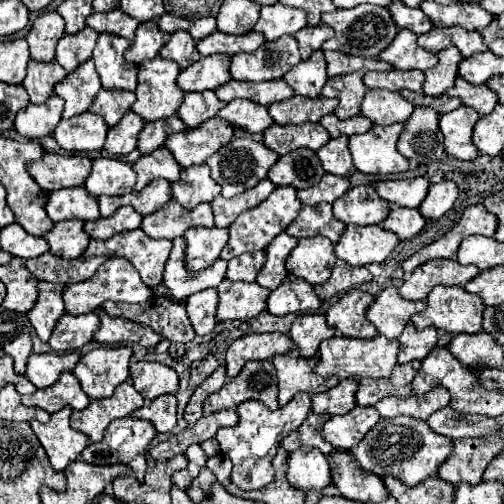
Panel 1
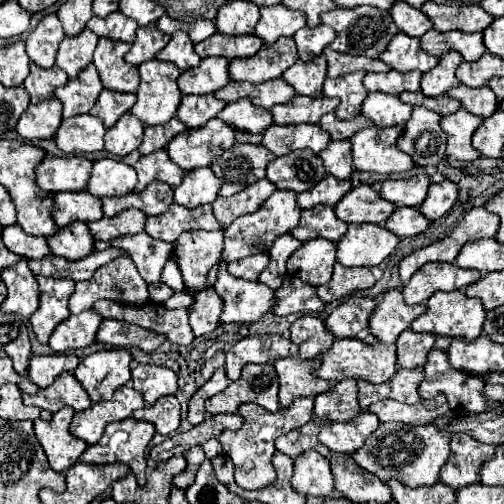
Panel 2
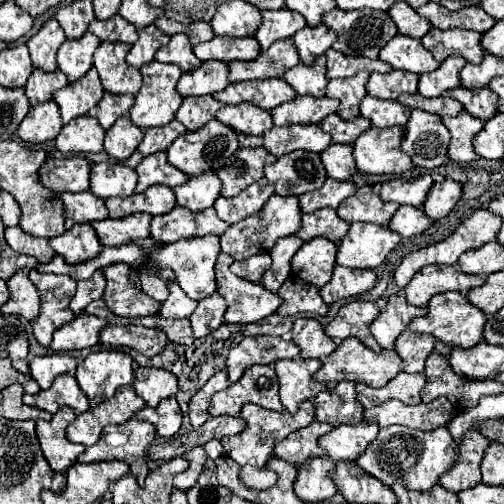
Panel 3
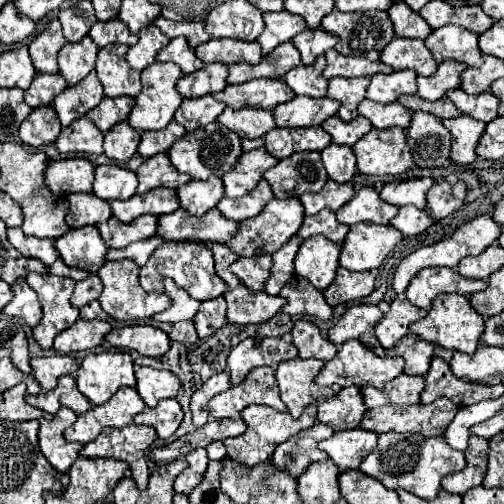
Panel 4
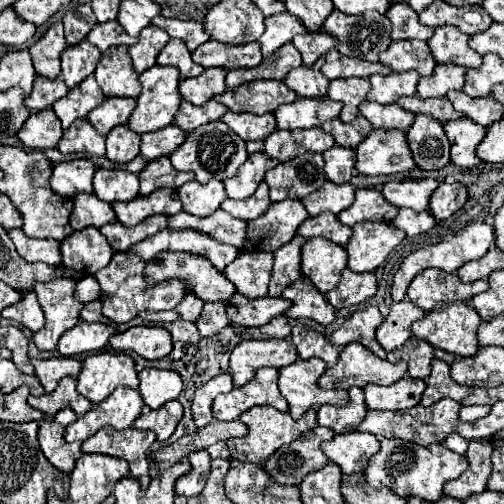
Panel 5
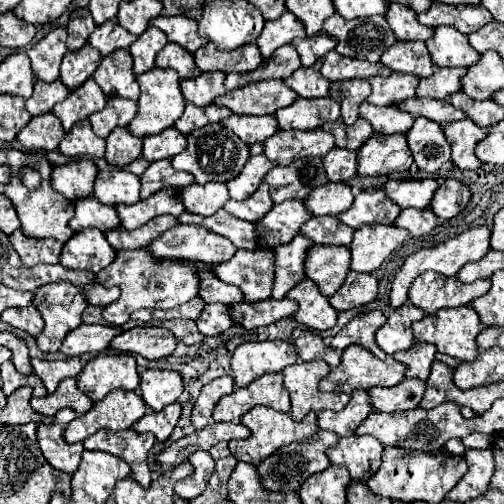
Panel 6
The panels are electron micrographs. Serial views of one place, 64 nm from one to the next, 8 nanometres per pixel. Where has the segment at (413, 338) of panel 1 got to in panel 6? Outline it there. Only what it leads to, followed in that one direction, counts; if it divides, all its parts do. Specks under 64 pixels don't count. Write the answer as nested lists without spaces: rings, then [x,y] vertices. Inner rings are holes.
[[[414,342],[408,350],[402,350],[398,354],[394,354],[392,358],[406,364],[406,378],[420,378],[426,380],[430,374],[430,364],[434,360],[436,348],[432,348],[432,344],[424,344],[424,342]]]

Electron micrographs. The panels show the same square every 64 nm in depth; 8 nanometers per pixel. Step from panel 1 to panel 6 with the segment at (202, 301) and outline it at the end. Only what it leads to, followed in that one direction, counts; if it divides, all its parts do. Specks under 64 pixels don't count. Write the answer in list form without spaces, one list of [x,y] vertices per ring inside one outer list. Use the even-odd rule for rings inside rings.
[[[206,304],[206,308],[202,310],[202,314],[196,320],[200,334],[204,334],[204,336],[216,336],[216,334],[224,332],[226,328],[230,328],[232,324],[234,322],[228,316],[228,306],[224,306],[224,304]]]

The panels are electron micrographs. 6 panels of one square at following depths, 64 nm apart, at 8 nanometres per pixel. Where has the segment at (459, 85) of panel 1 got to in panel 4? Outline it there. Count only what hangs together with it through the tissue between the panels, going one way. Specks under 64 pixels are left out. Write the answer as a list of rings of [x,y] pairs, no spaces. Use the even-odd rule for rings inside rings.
[[[456,88],[446,94],[464,114],[480,120],[480,122],[492,122],[498,116],[498,98],[492,92],[482,94],[466,94],[464,90]]]

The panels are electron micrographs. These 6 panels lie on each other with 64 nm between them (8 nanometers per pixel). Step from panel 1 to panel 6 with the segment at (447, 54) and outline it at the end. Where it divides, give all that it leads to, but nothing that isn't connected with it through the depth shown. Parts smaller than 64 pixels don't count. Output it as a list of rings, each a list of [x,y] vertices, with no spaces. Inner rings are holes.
[[[434,66],[434,74],[428,78],[420,78],[416,88],[418,98],[448,98],[452,92],[462,88],[462,76],[466,68],[440,68]]]

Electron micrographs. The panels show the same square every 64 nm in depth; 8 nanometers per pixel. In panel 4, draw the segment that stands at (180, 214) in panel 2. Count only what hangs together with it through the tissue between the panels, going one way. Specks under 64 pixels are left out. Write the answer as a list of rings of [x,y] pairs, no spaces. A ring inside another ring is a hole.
[[[178,208],[172,214],[158,216],[156,236],[166,240],[206,240],[206,242],[226,242],[234,236],[240,222],[224,218],[216,208],[204,216],[190,216],[190,212]]]

